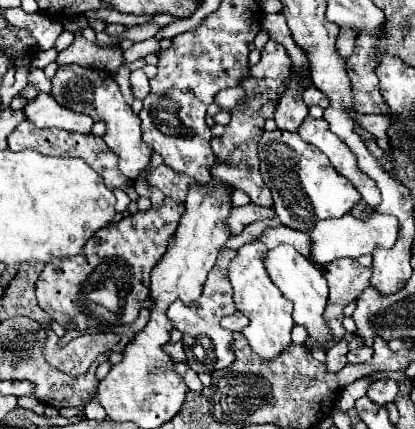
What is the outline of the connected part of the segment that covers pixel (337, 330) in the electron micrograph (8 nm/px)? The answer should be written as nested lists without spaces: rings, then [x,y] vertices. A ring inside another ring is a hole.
[[[341,258],[341,260],[325,266],[325,278],[329,282],[329,300],[327,300],[327,308],[325,308],[323,318],[325,318],[325,324],[331,330],[333,338],[325,346],[321,346],[321,344],[313,342],[311,336],[307,336],[307,342],[305,342],[307,350],[313,350],[313,348],[329,350],[333,344],[343,340],[343,336],[345,336],[345,328],[341,324],[343,308],[349,302],[357,300],[359,294],[371,284],[369,282],[371,268],[361,266],[357,260]]]

